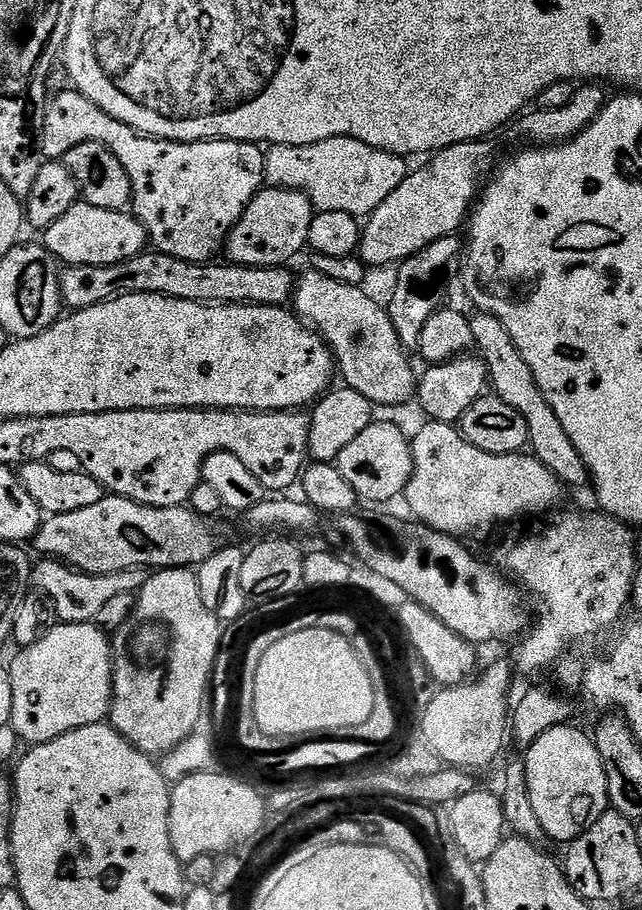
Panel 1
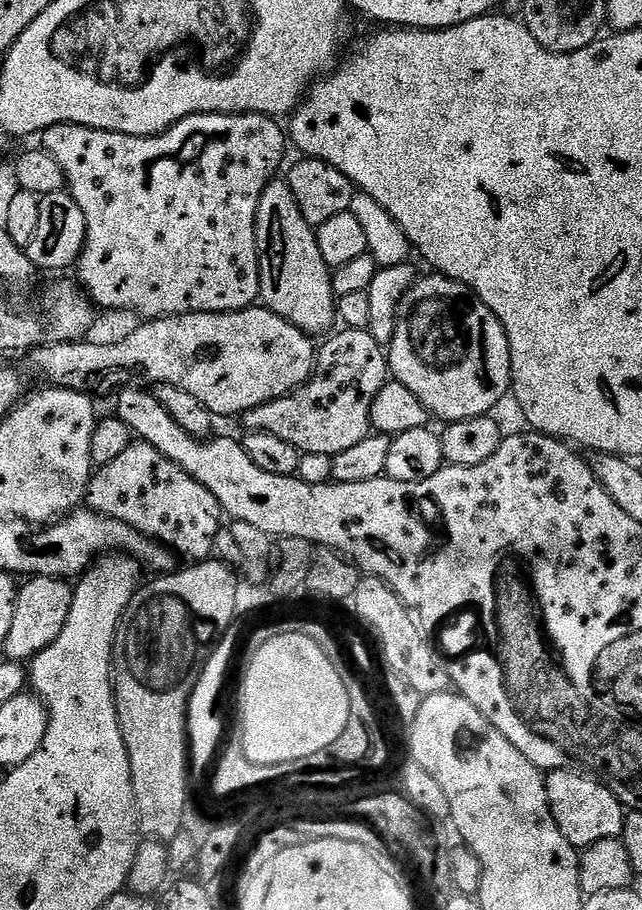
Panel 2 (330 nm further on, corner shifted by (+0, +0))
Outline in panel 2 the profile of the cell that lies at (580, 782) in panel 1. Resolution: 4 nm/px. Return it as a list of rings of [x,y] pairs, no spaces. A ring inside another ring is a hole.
[[[557,770],[546,776],[548,786],[548,805],[558,822],[558,830],[577,850],[589,848],[594,842],[614,840],[623,837],[626,809],[600,781],[576,770]]]

